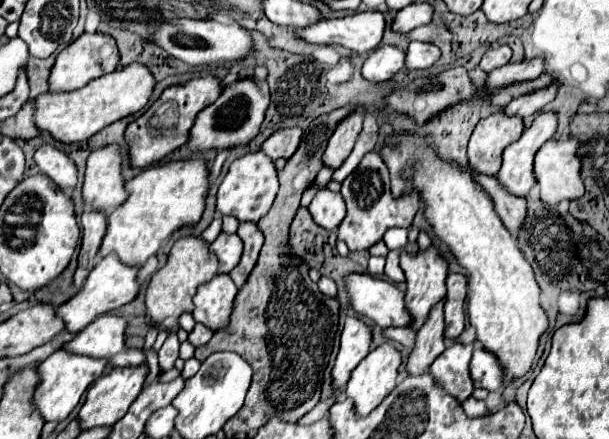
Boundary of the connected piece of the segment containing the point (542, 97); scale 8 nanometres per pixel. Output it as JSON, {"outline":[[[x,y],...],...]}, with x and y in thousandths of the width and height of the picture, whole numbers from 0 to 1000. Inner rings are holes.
{"outline":[[[906,185],[893,203],[883,203],[883,207],[874,207],[867,216],[860,216],[860,221],[851,221],[841,235],[831,239],[831,257],[834,262],[851,262],[851,267],[877,262],[877,257],[890,253],[890,244],[897,244],[913,221],[913,203],[916,203],[916,189]]]}

